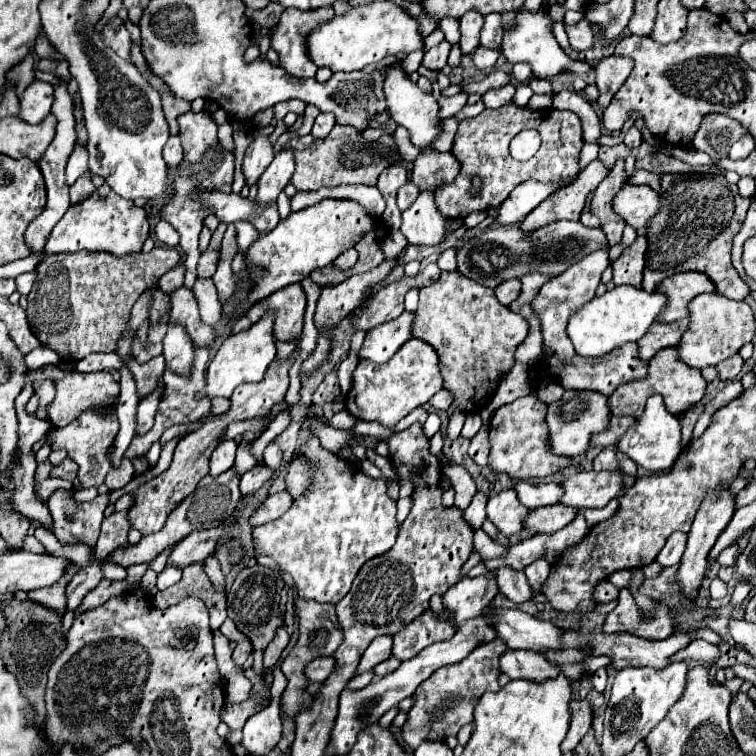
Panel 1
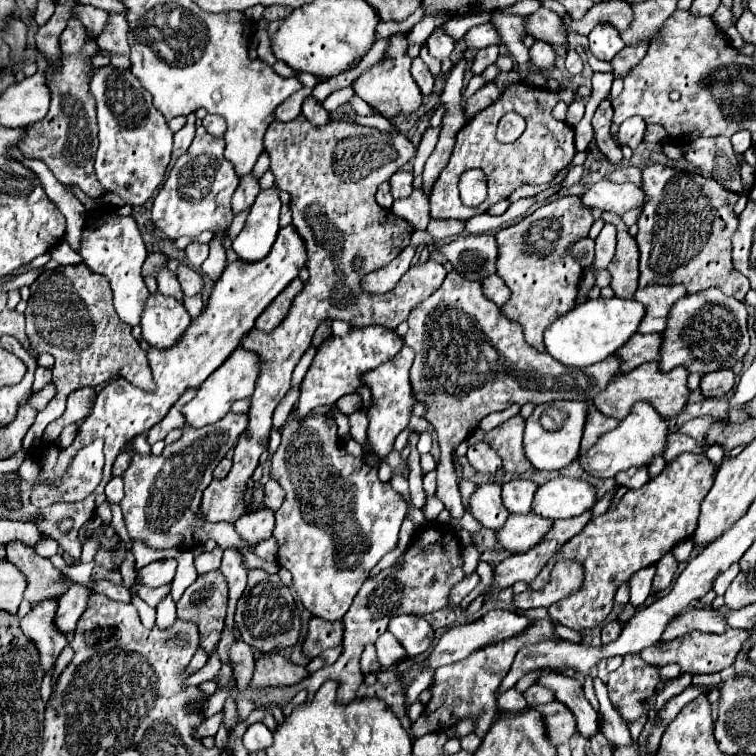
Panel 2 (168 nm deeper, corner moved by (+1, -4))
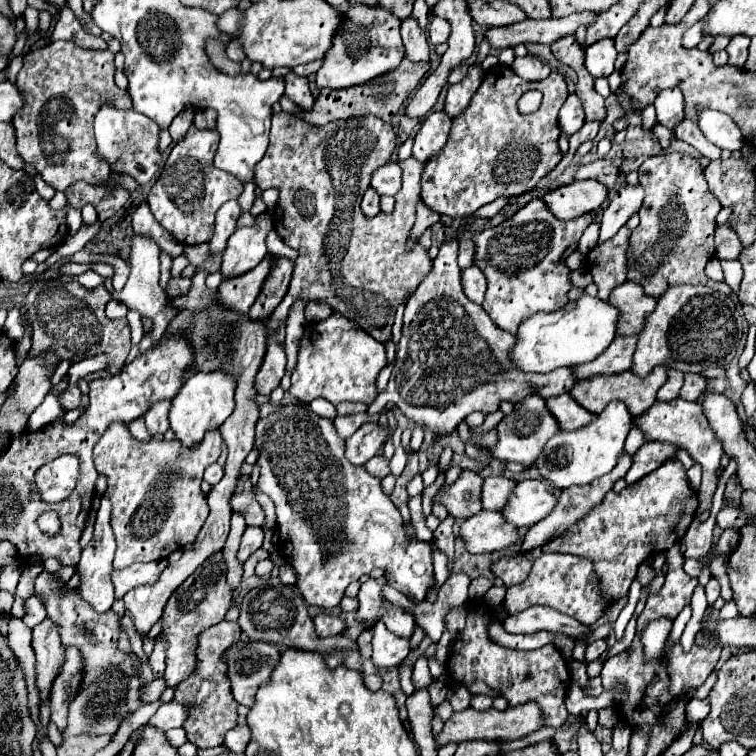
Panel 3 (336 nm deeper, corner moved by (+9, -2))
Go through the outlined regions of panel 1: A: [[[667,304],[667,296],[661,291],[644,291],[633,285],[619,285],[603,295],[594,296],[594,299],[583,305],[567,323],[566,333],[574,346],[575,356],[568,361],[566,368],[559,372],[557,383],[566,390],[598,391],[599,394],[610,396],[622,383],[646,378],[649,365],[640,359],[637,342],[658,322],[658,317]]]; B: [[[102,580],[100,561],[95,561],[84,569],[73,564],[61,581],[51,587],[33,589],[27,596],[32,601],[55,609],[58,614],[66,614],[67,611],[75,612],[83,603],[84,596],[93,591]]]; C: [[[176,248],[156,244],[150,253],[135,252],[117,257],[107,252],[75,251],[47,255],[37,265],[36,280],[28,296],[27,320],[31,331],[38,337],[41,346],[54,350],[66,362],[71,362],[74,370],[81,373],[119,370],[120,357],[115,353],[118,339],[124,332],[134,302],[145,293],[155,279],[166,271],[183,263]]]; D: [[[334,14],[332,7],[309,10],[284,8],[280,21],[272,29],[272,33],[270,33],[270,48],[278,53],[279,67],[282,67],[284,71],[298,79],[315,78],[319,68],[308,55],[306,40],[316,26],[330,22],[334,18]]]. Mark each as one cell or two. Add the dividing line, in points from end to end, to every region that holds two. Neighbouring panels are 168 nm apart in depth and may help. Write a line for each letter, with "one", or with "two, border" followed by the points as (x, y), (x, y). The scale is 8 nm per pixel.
A: two, border (636, 342), (625, 342), (608, 353), (596, 357), (575, 354)
B: two, border (81, 569), (65, 585), (64, 596), (66, 599), (65, 608), (67, 610)
C: two, border (114, 352), (92, 352), (72, 363)
D: one

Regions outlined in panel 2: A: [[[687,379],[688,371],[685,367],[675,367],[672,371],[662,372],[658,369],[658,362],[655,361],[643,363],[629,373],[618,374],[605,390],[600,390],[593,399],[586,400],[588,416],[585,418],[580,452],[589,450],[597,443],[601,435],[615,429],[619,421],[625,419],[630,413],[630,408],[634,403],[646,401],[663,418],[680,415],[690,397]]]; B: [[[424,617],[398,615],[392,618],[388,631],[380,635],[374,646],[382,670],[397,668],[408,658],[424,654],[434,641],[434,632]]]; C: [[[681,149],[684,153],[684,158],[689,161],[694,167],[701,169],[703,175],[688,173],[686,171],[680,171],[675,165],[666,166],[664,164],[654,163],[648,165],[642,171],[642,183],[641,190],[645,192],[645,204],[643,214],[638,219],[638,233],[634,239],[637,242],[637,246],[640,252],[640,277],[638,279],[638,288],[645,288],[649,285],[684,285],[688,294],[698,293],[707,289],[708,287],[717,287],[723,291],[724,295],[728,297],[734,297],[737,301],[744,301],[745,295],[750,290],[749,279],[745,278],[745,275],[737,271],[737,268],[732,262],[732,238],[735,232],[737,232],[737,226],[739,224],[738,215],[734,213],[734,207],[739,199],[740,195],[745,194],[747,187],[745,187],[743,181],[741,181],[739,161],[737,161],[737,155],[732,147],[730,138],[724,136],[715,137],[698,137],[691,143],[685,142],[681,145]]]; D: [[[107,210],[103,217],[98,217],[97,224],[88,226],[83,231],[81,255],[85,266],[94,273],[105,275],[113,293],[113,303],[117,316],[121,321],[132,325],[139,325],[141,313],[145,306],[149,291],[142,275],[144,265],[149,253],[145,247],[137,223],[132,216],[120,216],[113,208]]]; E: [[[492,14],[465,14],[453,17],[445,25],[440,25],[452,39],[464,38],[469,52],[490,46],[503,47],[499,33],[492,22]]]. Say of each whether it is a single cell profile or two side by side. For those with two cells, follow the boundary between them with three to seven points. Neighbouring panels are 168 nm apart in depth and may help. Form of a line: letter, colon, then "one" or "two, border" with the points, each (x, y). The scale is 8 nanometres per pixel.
A: two, border (592, 399), (593, 404), (603, 414), (619, 420)
B: two, border (388, 630), (404, 648), (408, 657)
C: two, border (703, 175), (705, 174), (713, 178), (724, 188), (738, 196)
D: one
E: two, border (490, 22), (473, 24), (464, 33), (464, 37)

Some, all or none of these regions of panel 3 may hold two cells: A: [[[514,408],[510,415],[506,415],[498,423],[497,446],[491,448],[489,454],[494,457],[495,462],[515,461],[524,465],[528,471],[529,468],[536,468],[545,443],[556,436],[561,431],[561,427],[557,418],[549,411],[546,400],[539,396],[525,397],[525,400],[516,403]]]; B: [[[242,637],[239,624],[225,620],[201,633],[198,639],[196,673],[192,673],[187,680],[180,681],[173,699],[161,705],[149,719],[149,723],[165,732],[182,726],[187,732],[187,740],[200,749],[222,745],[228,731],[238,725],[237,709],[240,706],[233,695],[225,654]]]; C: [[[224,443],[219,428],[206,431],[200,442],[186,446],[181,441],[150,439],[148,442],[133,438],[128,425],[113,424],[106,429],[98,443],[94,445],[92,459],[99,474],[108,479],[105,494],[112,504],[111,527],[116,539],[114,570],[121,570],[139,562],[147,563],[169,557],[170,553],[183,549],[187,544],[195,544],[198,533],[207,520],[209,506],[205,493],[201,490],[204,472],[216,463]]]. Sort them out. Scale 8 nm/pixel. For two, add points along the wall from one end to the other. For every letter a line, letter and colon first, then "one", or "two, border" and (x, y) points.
A: one
B: two, border (173, 699), (186, 703), (190, 708), (189, 714), (182, 725)
C: one

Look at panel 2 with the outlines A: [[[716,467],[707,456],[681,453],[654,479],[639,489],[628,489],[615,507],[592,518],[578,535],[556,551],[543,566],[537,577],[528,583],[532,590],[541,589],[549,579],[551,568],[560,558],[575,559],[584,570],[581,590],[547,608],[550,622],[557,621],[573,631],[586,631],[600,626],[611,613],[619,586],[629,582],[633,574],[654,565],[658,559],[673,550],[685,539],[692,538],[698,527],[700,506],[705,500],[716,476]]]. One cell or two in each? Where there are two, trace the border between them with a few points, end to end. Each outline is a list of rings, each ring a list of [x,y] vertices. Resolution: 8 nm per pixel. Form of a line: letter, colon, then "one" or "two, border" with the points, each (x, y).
A: one

